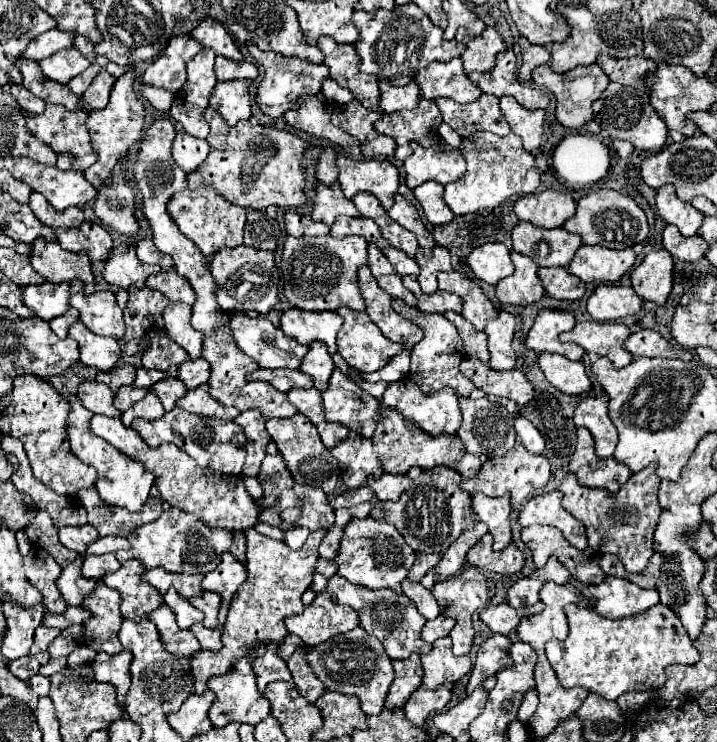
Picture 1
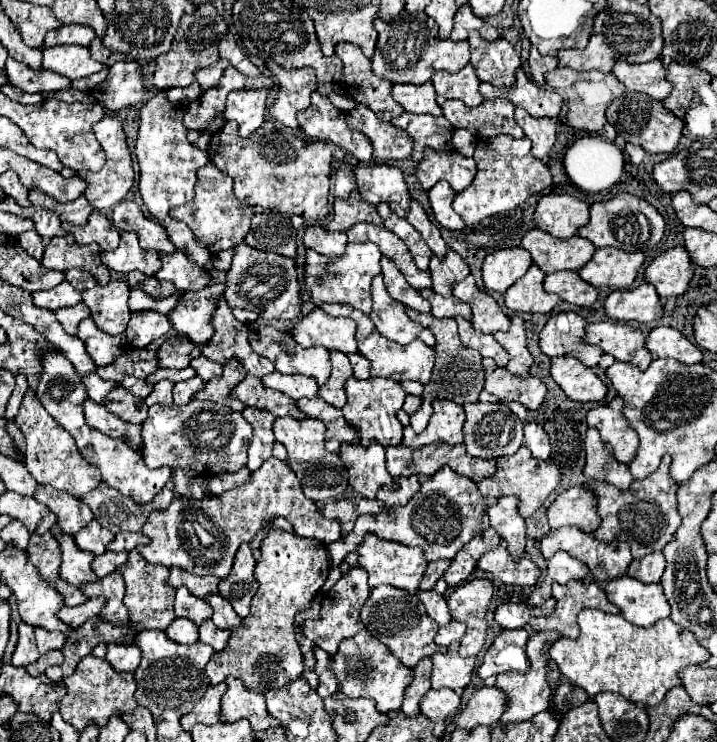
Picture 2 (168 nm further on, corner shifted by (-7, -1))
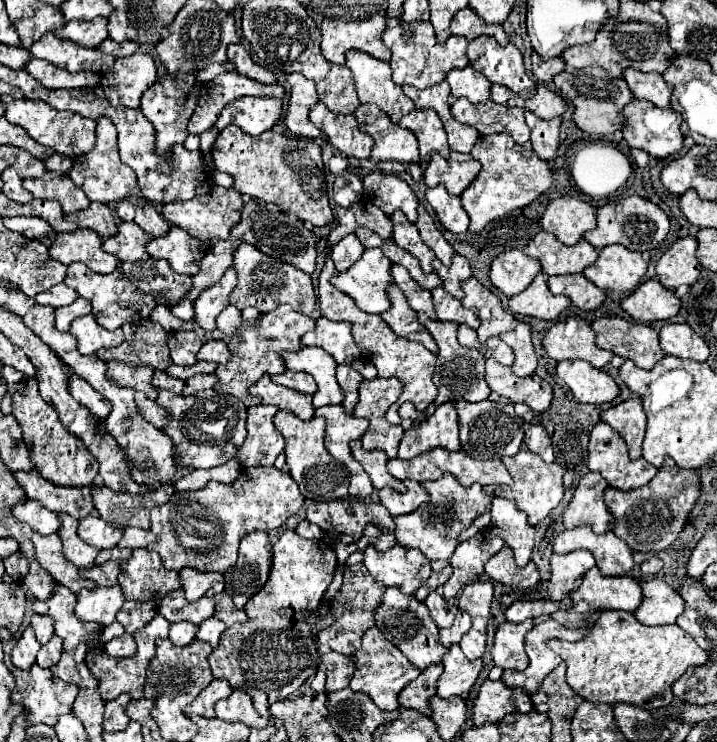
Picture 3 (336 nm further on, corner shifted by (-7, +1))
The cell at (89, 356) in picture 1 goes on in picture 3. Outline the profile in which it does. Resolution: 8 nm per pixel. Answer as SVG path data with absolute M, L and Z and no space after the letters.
M93 314L75 320L69 332L77 338L77 348L81 354L95 354L99 348L115 348L125 340L121 328L109 332L97 324Z

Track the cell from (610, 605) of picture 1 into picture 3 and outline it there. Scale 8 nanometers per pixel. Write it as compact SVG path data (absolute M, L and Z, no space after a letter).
M661 578L639 580L643 588L643 602L635 610L635 618L645 626L675 624L677 616L683 612L685 604L679 592Z

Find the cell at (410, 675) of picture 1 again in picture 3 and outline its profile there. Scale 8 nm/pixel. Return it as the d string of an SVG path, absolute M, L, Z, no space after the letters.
M429 666L425 668L417 680L413 680L411 684L407 684L403 688L403 692L399 694L399 704L405 708L413 708L419 710L425 716L431 716L431 708L429 708L429 698L435 696L437 692L437 680L443 674L443 666Z

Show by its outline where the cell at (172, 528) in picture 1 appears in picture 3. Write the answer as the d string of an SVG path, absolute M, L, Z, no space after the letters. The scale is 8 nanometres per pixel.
M245 468L241 470L239 478L233 484L219 484L209 482L203 490L197 492L175 492L171 500L163 506L157 506L151 512L151 532L155 534L155 542L149 546L151 550L159 552L163 566L167 570L181 570L181 568L195 568L199 572L225 572L237 560L239 542L245 534L253 530L273 530L279 528L289 516L297 514L303 504L303 496L287 472L279 472L277 468Z

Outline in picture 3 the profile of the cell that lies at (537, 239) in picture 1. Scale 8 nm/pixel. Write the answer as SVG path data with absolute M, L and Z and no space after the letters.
M539 232L525 250L531 258L541 260L543 272L549 276L583 272L597 260L597 250L587 244L587 240L581 240L575 246L565 246L549 232Z

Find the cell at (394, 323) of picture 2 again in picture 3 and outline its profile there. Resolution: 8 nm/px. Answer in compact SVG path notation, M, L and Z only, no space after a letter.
M391 286L389 288L389 298L391 298L391 308L387 312L383 312L383 320L389 324L389 328L407 340L419 342L423 344L429 352L437 352L437 344L435 340L431 340L431 334L423 328L423 324L417 320L417 312L409 308L405 294L401 292L399 286Z

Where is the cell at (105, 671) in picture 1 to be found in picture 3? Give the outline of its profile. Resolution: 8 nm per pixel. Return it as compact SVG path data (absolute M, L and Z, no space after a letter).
M125 632L123 636L113 638L111 642L107 642L107 644L105 644L105 652L107 652L109 656L113 656L113 658L133 656L133 654L135 654L135 650L137 650L137 644L135 644L133 636L131 636L131 634L127 634L127 632Z

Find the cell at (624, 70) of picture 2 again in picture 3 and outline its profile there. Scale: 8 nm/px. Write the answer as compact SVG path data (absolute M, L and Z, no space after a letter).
M627 68L623 72L623 78L629 84L629 90L633 92L635 98L649 100L659 108L669 108L669 98L673 88L663 80L661 74L655 74L655 72L643 74L639 70Z

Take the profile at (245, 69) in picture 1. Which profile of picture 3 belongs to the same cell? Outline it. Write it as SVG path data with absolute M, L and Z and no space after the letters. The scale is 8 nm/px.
M227 72L223 76L217 76L215 80L203 84L201 88L201 96L197 102L197 110L191 116L187 130L191 134L201 134L207 128L211 128L217 118L219 112L235 98L241 96L269 96L269 98L283 98L285 96L285 88L283 86L265 86L259 84L239 72Z

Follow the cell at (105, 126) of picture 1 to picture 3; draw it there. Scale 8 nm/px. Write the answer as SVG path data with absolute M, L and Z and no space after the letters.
M99 118L97 120L95 148L73 160L69 176L75 182L75 186L79 186L91 202L103 202L103 204L115 204L115 202L127 198L131 194L131 190L137 186L135 172L129 166L121 164L121 160L119 160L117 130L115 130L115 126L109 118Z

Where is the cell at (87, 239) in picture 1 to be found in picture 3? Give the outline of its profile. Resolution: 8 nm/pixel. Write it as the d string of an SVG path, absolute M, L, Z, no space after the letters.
M91 202L91 206L87 210L69 214L65 218L71 220L71 222L77 222L81 228L95 230L101 238L115 236L115 230L117 230L115 216L111 214L111 208L107 204L95 204L95 202Z

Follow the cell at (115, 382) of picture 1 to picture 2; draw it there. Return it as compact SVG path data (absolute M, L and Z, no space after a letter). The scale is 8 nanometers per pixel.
M131 348L119 358L115 358L113 364L103 366L97 370L97 374L103 380L111 380L115 384L121 384L125 376L135 376L145 380L149 374L157 370L157 356L155 352L147 348Z

